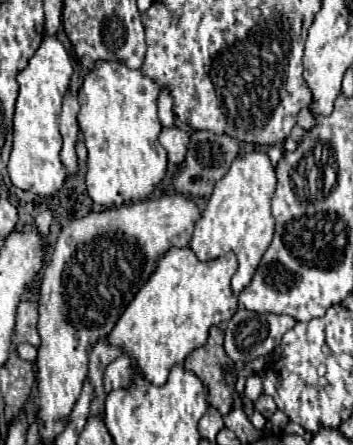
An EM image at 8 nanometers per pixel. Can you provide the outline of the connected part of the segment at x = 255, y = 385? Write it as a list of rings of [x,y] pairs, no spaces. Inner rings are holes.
[[[253,375],[247,379],[245,383],[245,397],[249,397],[251,401],[257,401],[259,395],[263,393],[263,381],[259,375]]]

